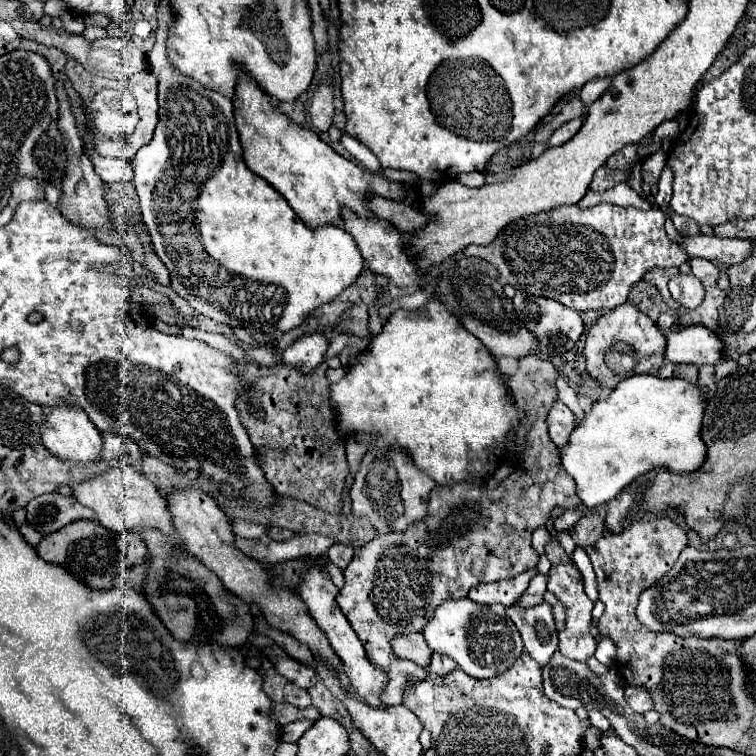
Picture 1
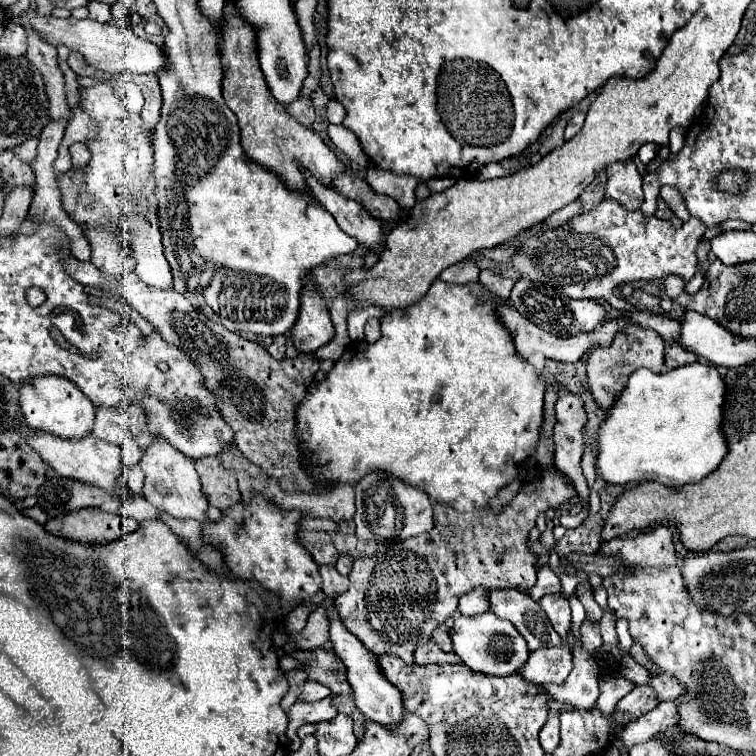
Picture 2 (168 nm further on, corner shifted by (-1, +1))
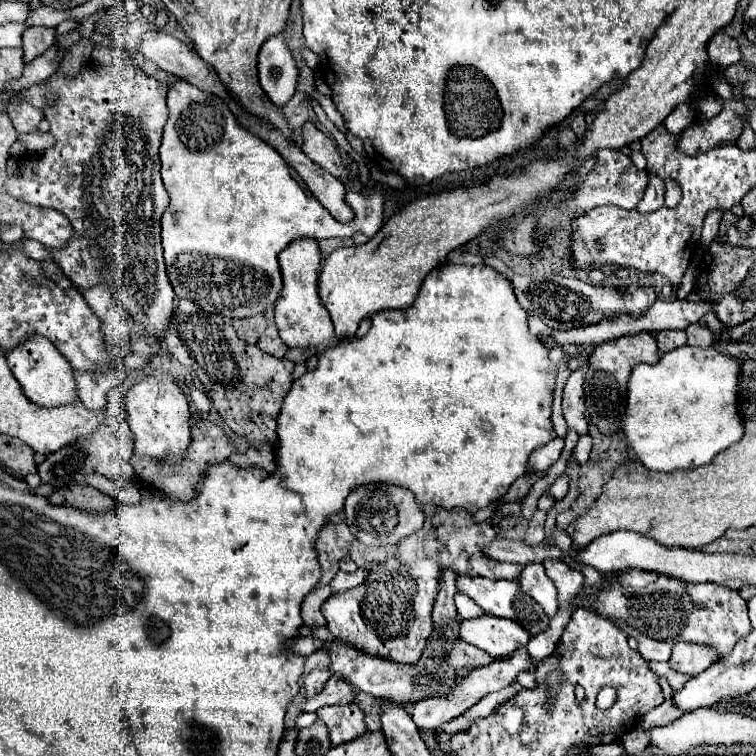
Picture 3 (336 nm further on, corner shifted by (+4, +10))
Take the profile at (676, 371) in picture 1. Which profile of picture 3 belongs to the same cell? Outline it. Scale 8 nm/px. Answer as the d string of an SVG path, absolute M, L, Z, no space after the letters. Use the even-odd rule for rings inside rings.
M665 330L665 332L659 332L657 334L657 344L659 344L659 350L665 354L669 350L685 346L687 344L687 334L683 330Z

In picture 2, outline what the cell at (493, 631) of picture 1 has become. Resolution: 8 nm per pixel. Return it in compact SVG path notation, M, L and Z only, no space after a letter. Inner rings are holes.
M490 611L470 619L456 613L456 623L450 637L454 643L454 653L460 655L470 669L484 675L512 675L518 667L526 663L528 657L526 641L522 641L522 635L514 629L514 625L510 625L510 621L494 617Z

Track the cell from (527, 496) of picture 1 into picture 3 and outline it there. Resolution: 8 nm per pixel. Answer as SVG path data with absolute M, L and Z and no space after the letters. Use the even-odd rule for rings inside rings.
M521 500L501 504L497 514L485 522L475 522L465 510L443 510L433 504L423 506L425 524L419 532L407 536L397 544L397 552L383 564L367 570L367 578L357 588L341 594L333 594L323 604L323 616L333 636L349 642L351 646L375 654L387 656L403 664L415 664L433 634L431 610L439 594L439 580L445 570L457 572L457 576L485 576L491 580L517 580L523 566L511 562L497 562L485 556L485 548L497 538L495 520L519 514Z

